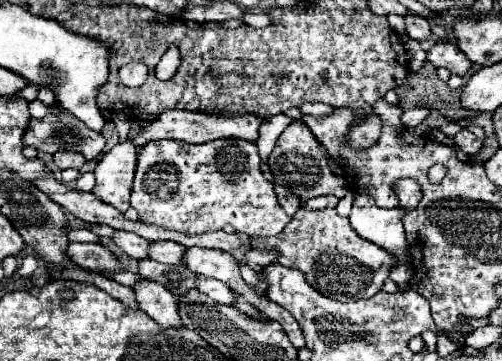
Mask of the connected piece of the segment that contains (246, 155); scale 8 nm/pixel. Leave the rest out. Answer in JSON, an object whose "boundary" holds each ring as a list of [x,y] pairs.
{"boundary":[[[220,138],[220,142],[208,144],[188,144],[176,140],[148,142],[140,150],[136,160],[136,176],[130,204],[140,212],[142,222],[150,222],[184,234],[216,232],[222,230],[224,224],[232,224],[238,234],[276,236],[292,220],[278,204],[274,184],[270,184],[260,172],[260,156],[256,144],[238,138]]]}

